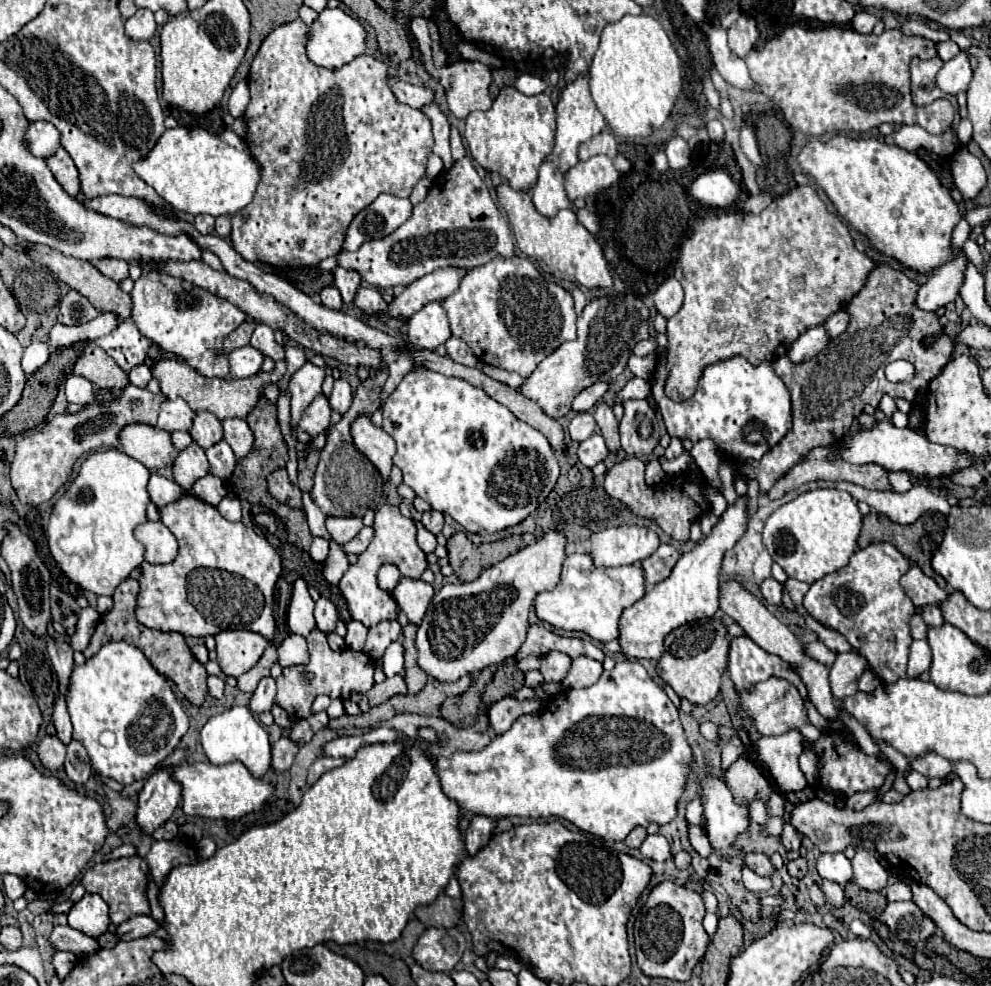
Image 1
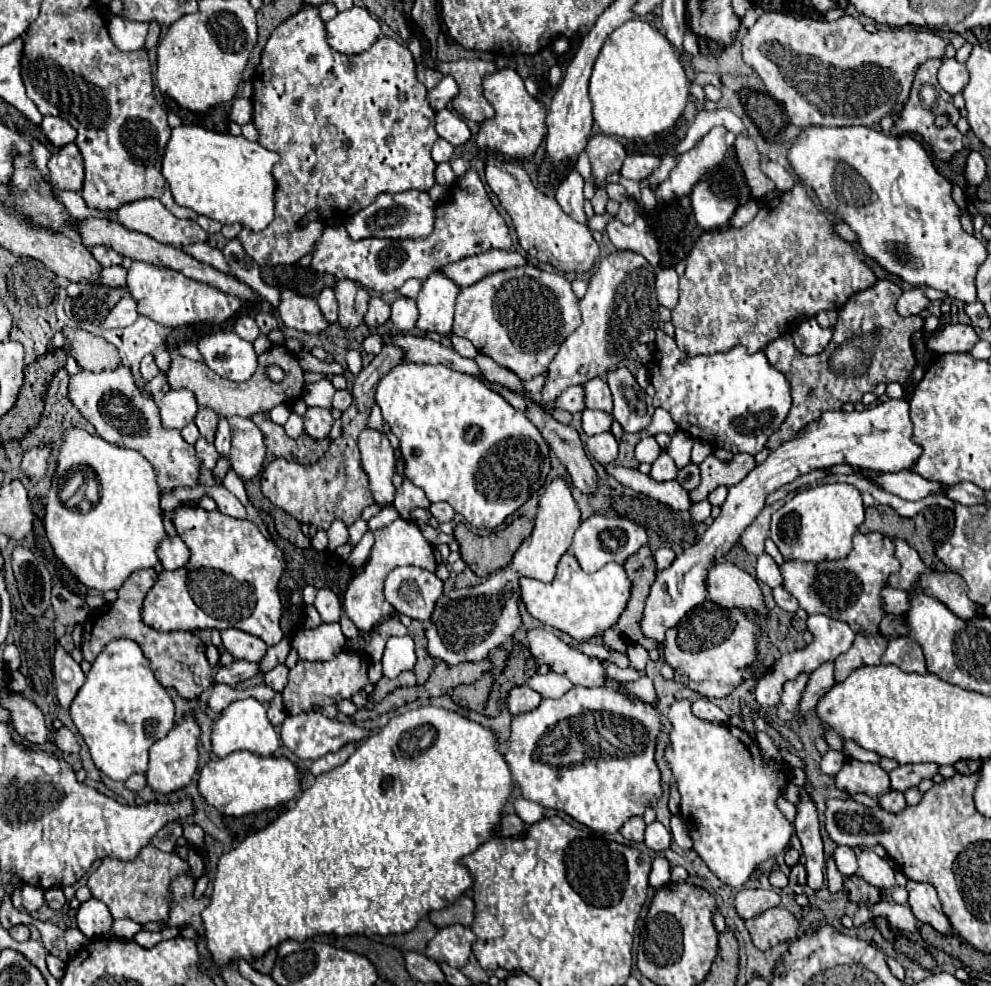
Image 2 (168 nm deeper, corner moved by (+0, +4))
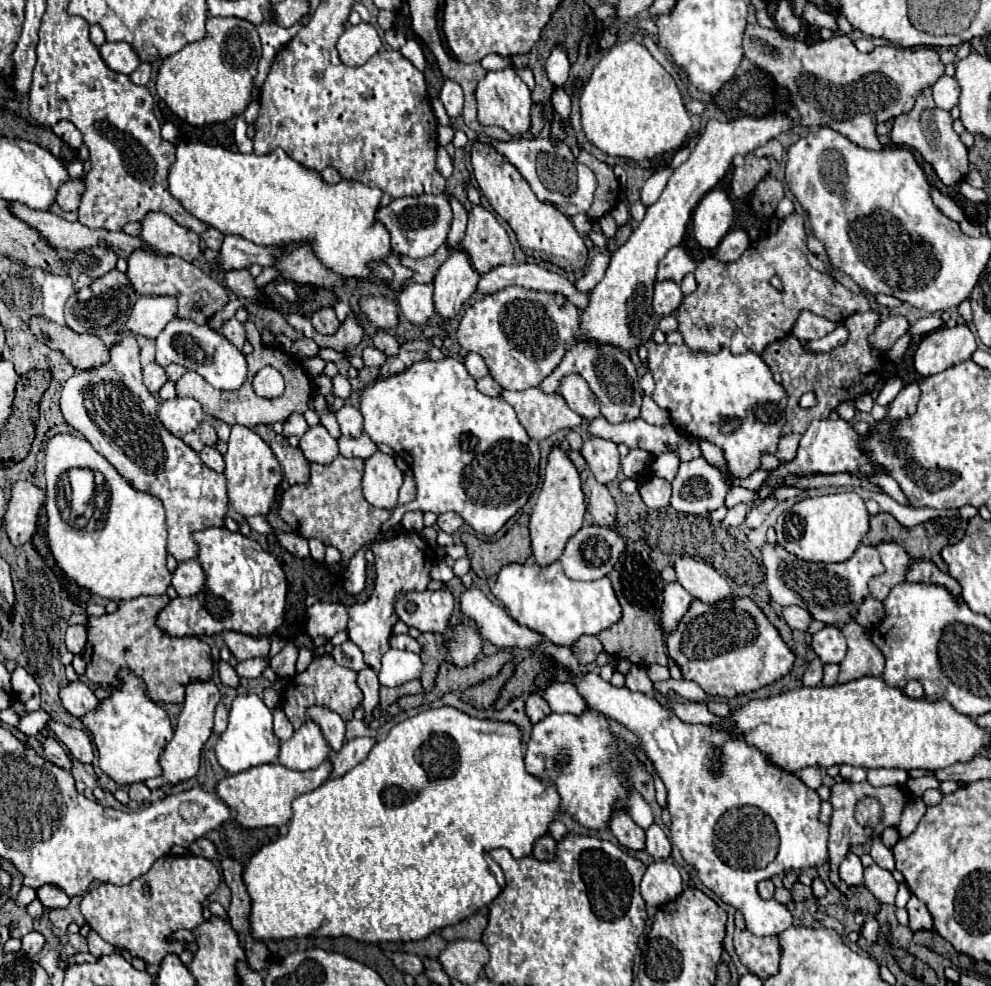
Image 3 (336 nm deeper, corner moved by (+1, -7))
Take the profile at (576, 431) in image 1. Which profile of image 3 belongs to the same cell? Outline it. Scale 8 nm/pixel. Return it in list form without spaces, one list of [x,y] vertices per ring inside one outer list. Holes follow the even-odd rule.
[[[603,416],[589,422],[591,436],[599,436],[611,440],[615,444],[627,444],[629,448],[641,448],[651,456],[659,456],[665,452],[673,452],[685,440],[685,434],[675,424],[653,426],[641,418],[611,424]]]

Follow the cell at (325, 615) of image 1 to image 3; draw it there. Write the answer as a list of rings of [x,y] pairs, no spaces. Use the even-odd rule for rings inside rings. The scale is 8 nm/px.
[[[317,602],[307,608],[307,632],[311,638],[327,636],[333,638],[339,630],[345,630],[349,622],[347,608],[343,604]]]

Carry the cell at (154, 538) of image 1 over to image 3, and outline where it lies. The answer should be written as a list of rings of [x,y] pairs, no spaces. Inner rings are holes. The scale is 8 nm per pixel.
[[[189,560],[189,562],[179,564],[177,570],[173,572],[171,586],[177,590],[177,594],[181,598],[199,594],[205,588],[205,572],[203,572],[201,564],[197,560]]]

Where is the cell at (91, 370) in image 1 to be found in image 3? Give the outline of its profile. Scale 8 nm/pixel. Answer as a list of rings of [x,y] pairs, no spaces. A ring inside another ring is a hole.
[[[33,316],[29,320],[29,330],[37,340],[41,334],[49,348],[61,350],[65,358],[79,370],[99,368],[109,362],[109,348],[99,336],[77,334],[69,326],[55,324],[43,316]]]

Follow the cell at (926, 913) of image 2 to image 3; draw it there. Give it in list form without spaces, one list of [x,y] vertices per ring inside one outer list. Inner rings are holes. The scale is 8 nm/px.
[[[911,896],[911,900],[907,902],[907,912],[909,912],[909,928],[913,932],[933,928],[933,918],[931,918],[927,906],[921,900],[917,900],[915,896]]]

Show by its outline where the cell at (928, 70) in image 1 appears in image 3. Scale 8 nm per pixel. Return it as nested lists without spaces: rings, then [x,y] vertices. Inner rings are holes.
[[[925,88],[917,98],[913,110],[895,118],[889,136],[895,144],[917,150],[923,156],[923,160],[933,166],[933,170],[937,172],[939,180],[945,186],[955,186],[967,176],[969,168],[967,168],[967,148],[959,140],[959,134],[955,134],[951,124],[953,124],[951,114],[947,110],[939,110],[931,98],[931,88]]]

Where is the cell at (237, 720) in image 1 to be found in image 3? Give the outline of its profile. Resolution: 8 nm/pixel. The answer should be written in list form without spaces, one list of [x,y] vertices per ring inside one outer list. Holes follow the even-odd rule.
[[[257,694],[235,696],[229,708],[229,726],[219,736],[215,754],[219,764],[229,772],[237,774],[259,764],[271,764],[279,756],[279,738],[273,734],[273,714]]]

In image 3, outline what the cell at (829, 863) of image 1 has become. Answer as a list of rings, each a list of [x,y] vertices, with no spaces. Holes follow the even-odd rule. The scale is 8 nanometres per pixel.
[[[849,852],[839,864],[839,876],[847,886],[857,886],[863,882],[863,864],[857,854]]]

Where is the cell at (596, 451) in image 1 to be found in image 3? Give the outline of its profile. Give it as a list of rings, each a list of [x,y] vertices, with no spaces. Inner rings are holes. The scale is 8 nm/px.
[[[589,438],[583,444],[581,454],[601,484],[609,484],[617,478],[621,464],[619,464],[619,452],[615,442],[603,438]]]

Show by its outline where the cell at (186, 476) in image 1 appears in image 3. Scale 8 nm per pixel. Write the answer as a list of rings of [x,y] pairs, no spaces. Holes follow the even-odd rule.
[[[205,446],[203,450],[201,450],[201,460],[203,460],[203,464],[205,466],[209,466],[211,470],[215,470],[215,472],[223,472],[225,470],[225,462],[223,462],[223,456],[219,454],[219,450],[217,448],[213,448],[213,446]]]

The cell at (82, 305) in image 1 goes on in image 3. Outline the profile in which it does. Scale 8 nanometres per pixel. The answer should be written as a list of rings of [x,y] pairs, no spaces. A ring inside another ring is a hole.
[[[111,270],[105,276],[93,280],[89,286],[77,290],[65,306],[65,322],[73,332],[79,334],[95,334],[95,336],[107,336],[111,332],[117,332],[125,326],[125,322],[129,320],[131,308],[137,300],[137,294],[127,278],[127,274],[119,272],[119,270]],[[121,290],[123,290],[123,308],[121,308]]]

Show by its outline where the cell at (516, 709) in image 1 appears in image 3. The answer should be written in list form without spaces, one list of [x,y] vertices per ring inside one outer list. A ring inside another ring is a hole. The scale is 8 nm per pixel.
[[[531,694],[529,700],[527,700],[527,714],[531,718],[533,724],[541,722],[541,718],[549,716],[551,710],[549,710],[549,704],[545,702],[545,698],[541,694]]]

